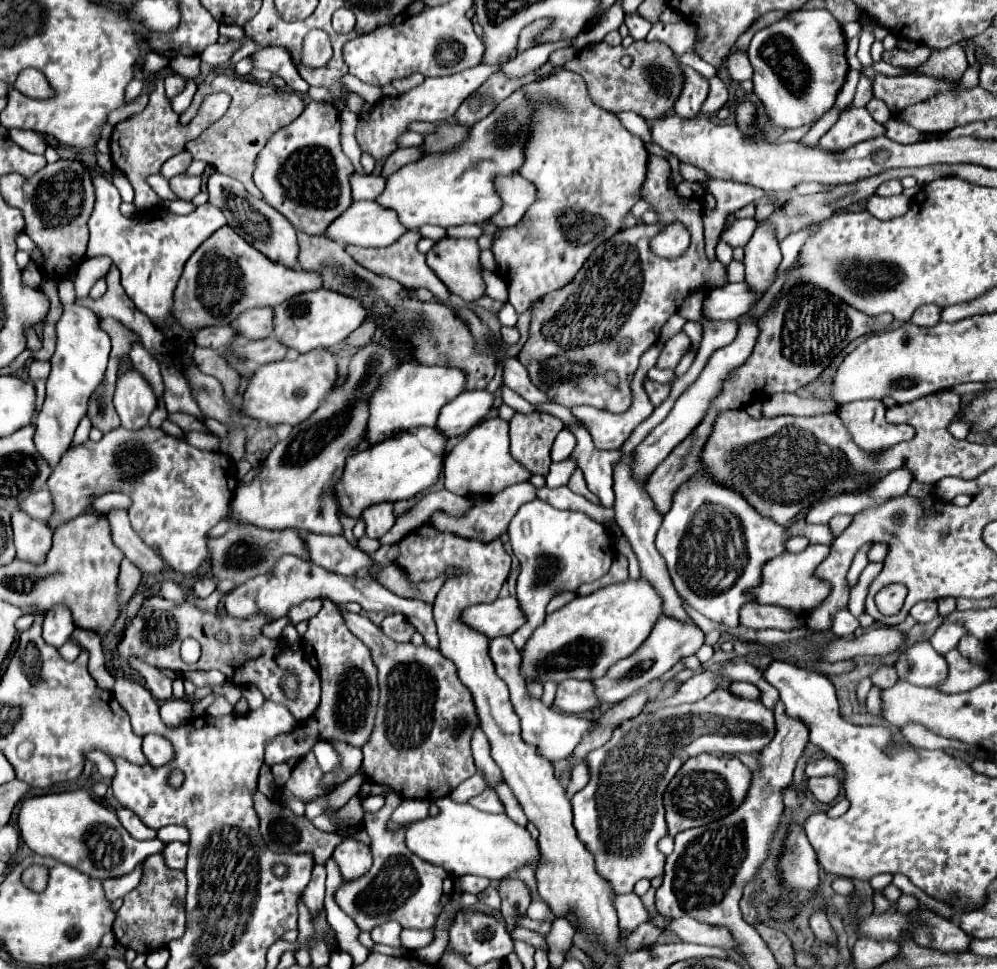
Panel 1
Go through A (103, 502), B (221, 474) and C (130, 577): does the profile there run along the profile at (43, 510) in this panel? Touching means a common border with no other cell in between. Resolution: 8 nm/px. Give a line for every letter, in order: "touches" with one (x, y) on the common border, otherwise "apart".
A: apart
B: touches (51, 502)
C: apart

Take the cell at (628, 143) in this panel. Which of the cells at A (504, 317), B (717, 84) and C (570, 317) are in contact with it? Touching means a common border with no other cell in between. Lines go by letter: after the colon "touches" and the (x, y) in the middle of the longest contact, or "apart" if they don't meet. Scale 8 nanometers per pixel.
A: touches (513, 307)
B: apart
C: touches (580, 266)

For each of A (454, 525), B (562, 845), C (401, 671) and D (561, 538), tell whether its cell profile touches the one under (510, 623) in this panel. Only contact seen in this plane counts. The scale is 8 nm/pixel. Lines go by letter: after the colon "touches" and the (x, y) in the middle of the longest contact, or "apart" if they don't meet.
A: apart
B: touches (471, 627)
C: apart
D: touches (522, 613)

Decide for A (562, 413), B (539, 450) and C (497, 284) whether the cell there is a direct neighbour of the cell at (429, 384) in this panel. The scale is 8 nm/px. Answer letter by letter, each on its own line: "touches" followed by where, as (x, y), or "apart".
A: apart
B: apart
C: apart

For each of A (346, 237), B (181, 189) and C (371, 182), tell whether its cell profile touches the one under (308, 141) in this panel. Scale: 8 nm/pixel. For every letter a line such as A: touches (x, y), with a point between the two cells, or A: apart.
A: touches (335, 218)
B: apart
C: touches (350, 186)

